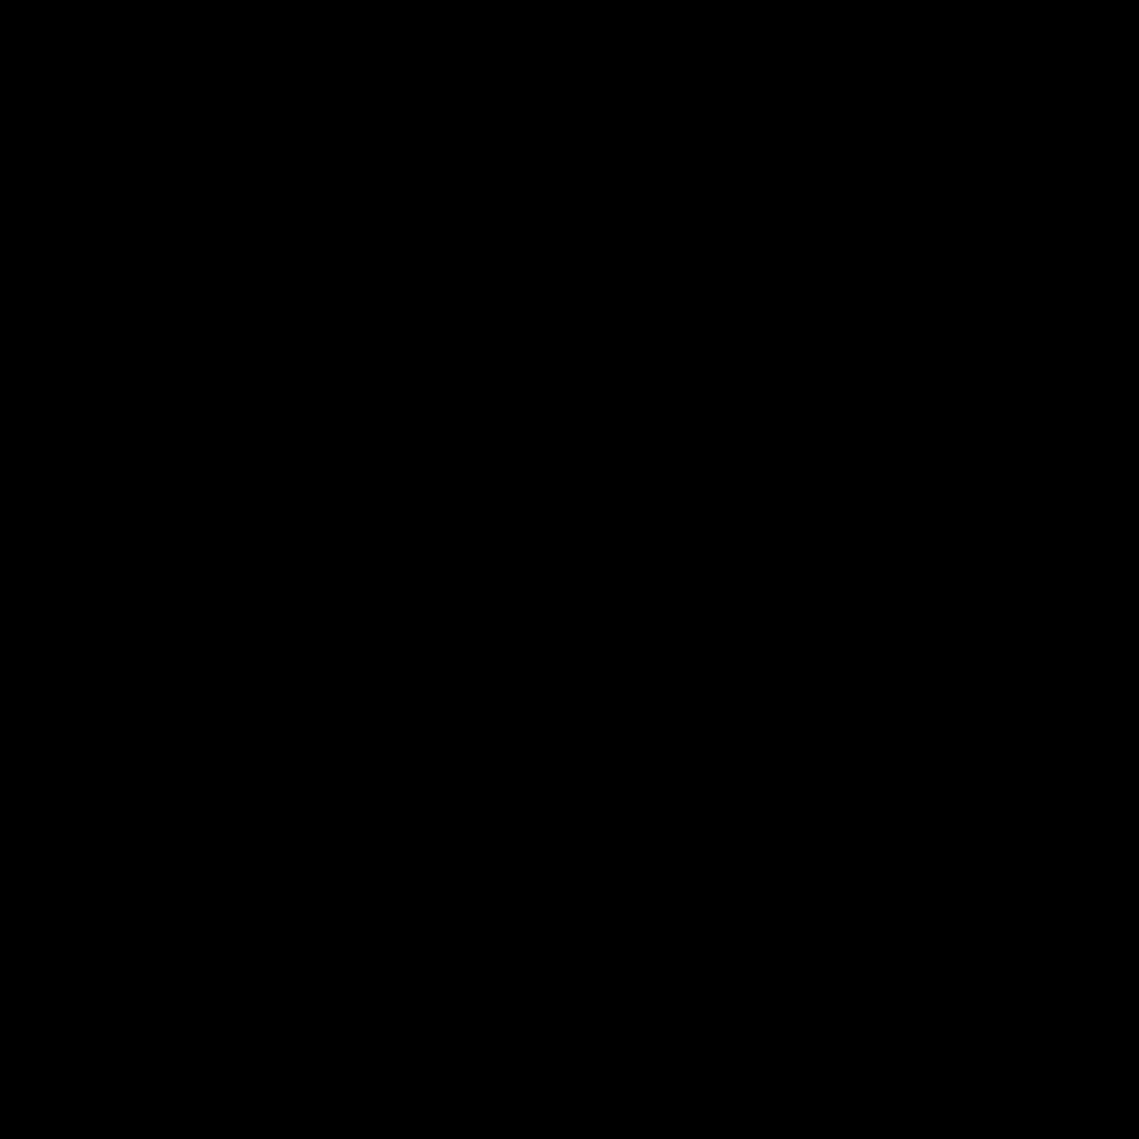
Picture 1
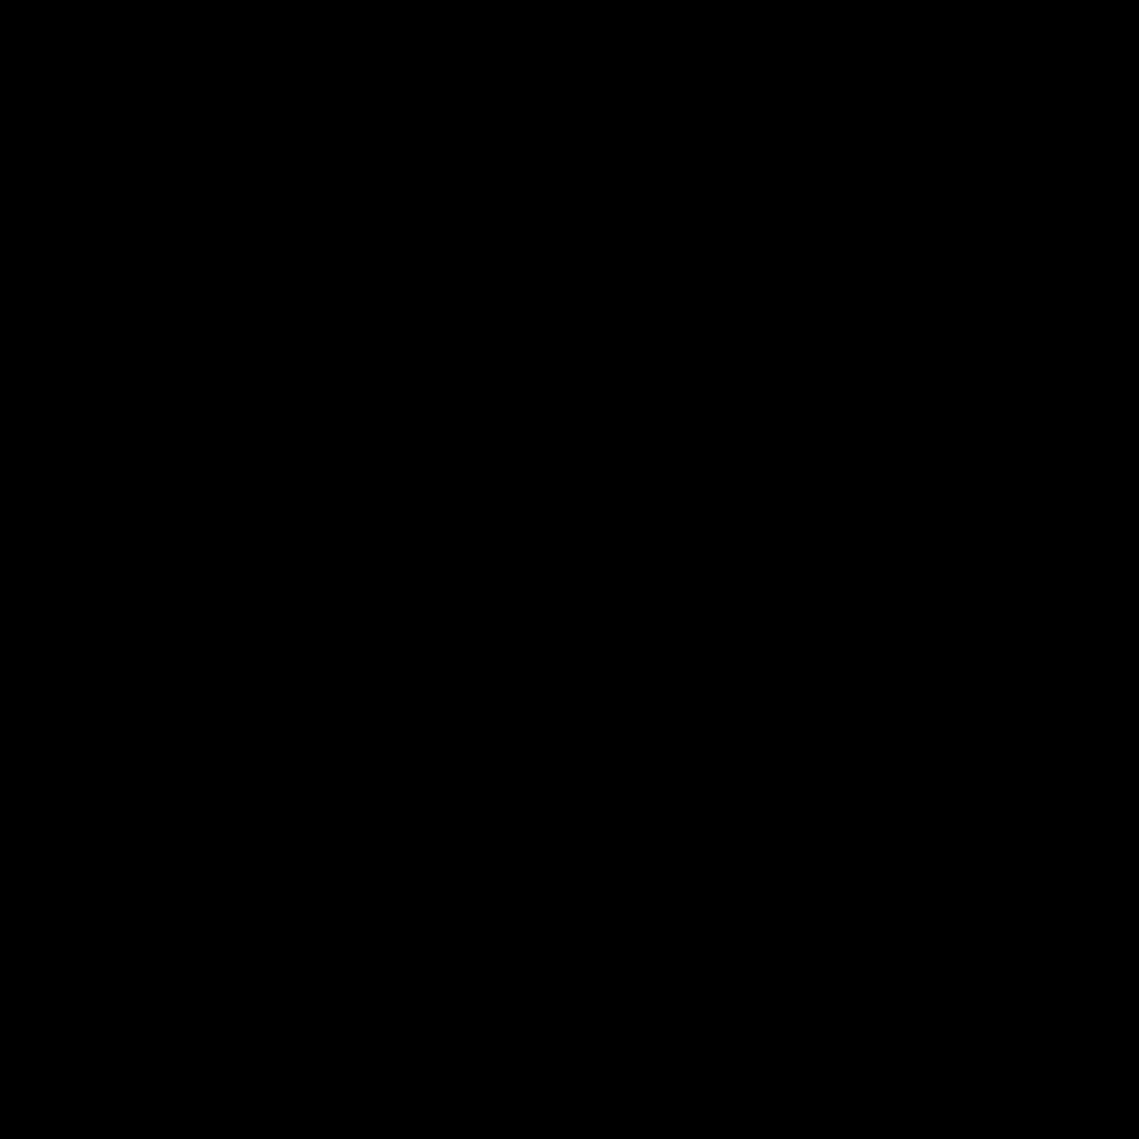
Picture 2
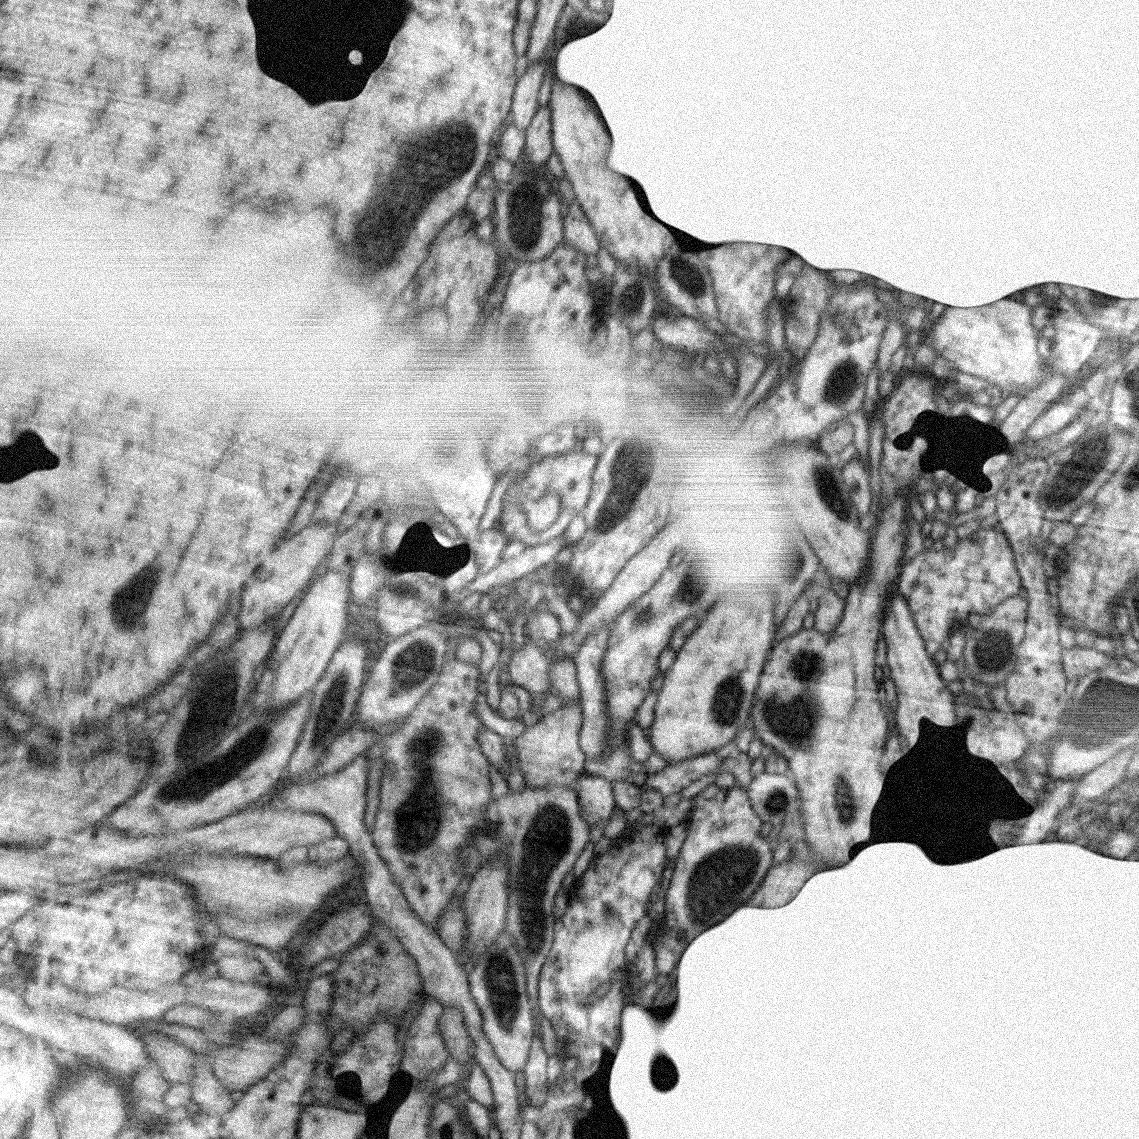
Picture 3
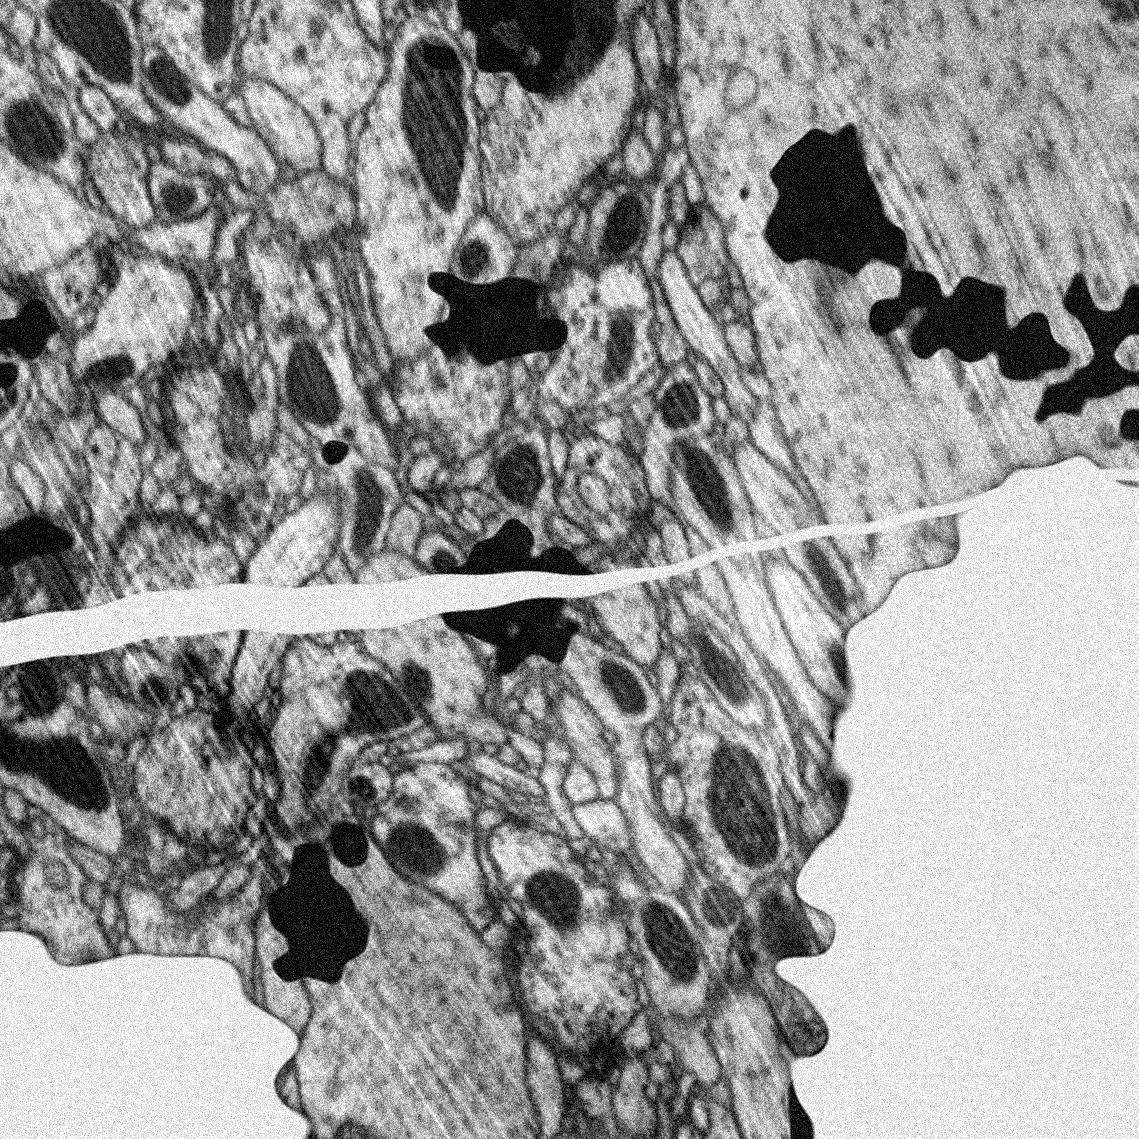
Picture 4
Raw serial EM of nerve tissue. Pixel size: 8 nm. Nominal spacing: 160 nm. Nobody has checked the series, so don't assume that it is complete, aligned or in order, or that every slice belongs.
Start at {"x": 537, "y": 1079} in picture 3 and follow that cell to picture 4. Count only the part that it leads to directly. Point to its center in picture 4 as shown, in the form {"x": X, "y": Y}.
{"x": 636, "y": 1115}

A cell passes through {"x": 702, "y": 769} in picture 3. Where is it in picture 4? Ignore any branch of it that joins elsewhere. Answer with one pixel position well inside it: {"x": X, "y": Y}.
{"x": 508, "y": 777}

